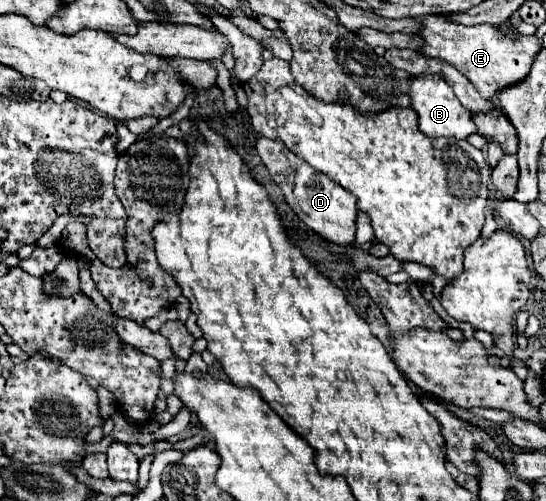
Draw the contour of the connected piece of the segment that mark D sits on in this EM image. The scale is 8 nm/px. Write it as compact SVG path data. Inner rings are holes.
M258 137L256 151L262 163L268 167L274 181L282 187L290 207L310 229L314 229L318 235L322 235L324 239L336 245L350 245L354 241L354 233L356 233L354 221L358 209L356 209L356 197L350 191L346 191L342 185L334 183L328 175L322 175L302 159L298 159L294 153L288 151L286 145L282 145L282 141Z

